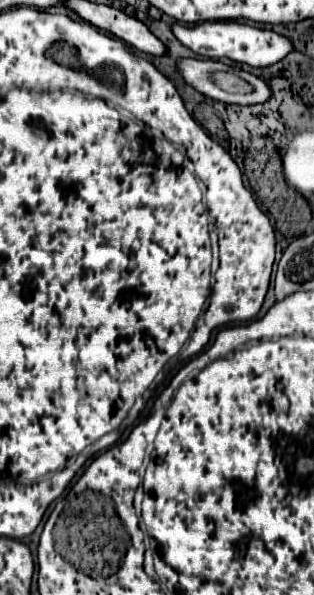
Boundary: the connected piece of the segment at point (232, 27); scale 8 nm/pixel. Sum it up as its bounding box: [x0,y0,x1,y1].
[172,22,294,68]

